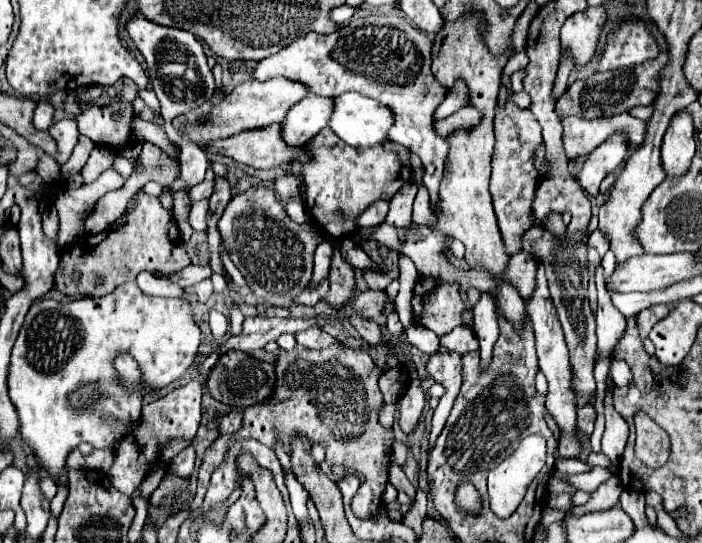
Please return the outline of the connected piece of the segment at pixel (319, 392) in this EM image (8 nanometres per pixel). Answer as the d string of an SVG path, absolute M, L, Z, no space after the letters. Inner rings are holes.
M296 346L290 352L282 352L276 362L276 384L270 398L262 404L248 406L244 410L244 430L236 436L220 436L204 454L204 462L198 470L198 490L192 502L196 510L210 484L212 472L224 462L230 442L234 440L258 440L270 448L280 440L286 454L292 454L292 444L296 436L310 440L310 446L326 446L326 462L330 466L342 466L362 478L362 486L356 494L356 516L366 518L372 510L382 504L382 492L388 482L388 468L392 462L392 442L394 430L378 422L378 412L384 406L382 392L378 388L378 378L382 370L374 364L366 350L350 348L324 348L306 350Z

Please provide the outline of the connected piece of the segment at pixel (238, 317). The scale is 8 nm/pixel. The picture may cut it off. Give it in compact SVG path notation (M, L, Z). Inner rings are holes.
M232 304L230 306L230 332L232 334L238 334L238 330L242 328L242 322L244 322L244 314L240 310L238 304Z

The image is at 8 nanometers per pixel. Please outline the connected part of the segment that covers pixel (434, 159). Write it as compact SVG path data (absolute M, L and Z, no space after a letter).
M370 14L364 18L354 18L350 24L340 26L336 32L326 34L326 36L308 32L306 36L298 38L290 46L282 48L278 54L272 54L272 56L260 60L254 68L254 78L270 80L274 76L284 76L290 80L298 80L298 82L306 84L308 90L316 96L340 96L344 92L358 92L362 96L380 100L382 104L392 108L396 112L396 124L392 126L388 138L392 142L406 146L412 154L416 154L422 160L422 164L426 168L424 186L430 192L430 208L436 210L438 202L440 202L438 190L440 190L440 182L442 182L442 174L444 174L444 164L446 164L448 150L450 150L448 148L450 136L440 136L434 128L434 112L442 104L446 88L434 78L434 74L430 70L430 64L432 64L430 52L432 52L432 40L424 32L420 32L418 28L408 24L402 16L398 16L398 14Z

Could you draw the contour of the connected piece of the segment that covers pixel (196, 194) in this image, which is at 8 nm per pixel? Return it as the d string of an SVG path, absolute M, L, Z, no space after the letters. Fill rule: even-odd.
M208 168L206 178L190 190L190 200L192 200L192 202L196 202L196 200L202 200L202 196L206 196L206 198L208 198L208 196L212 194L212 184L214 184L214 172L212 172L212 168Z

